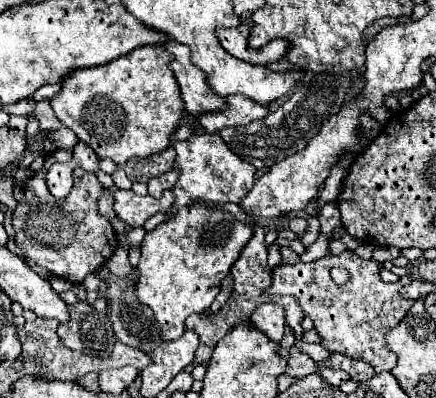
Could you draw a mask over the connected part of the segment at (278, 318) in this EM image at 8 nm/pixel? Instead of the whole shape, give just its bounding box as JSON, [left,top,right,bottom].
[250,302,286,342]

